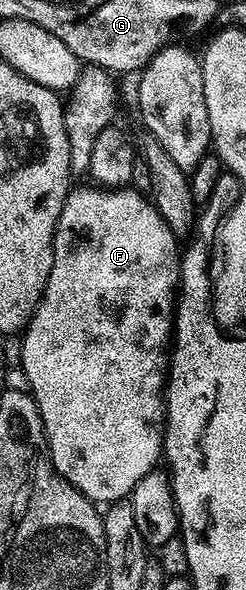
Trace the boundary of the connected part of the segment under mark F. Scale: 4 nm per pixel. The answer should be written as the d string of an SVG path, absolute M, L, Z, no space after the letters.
M76 185L68 194L61 208L59 223L55 229L55 251L53 268L45 284L43 298L31 318L23 338L23 374L27 377L29 393L35 397L37 408L41 412L43 432L47 436L47 453L56 473L66 482L73 484L81 493L96 504L122 502L130 495L131 489L143 479L150 470L160 465L163 454L163 431L165 429L165 387L169 369L169 347L173 342L173 323L177 293L175 285L179 282L179 246L180 239L165 224L161 212L151 201L134 188L100 188L98 185Z

